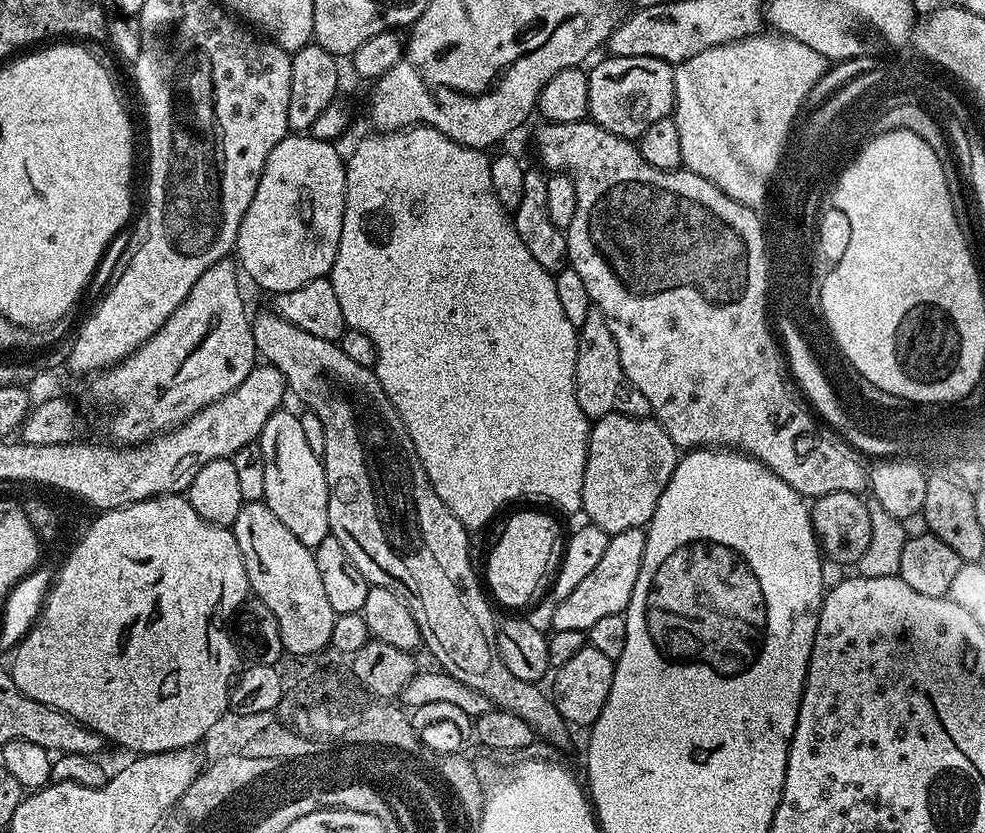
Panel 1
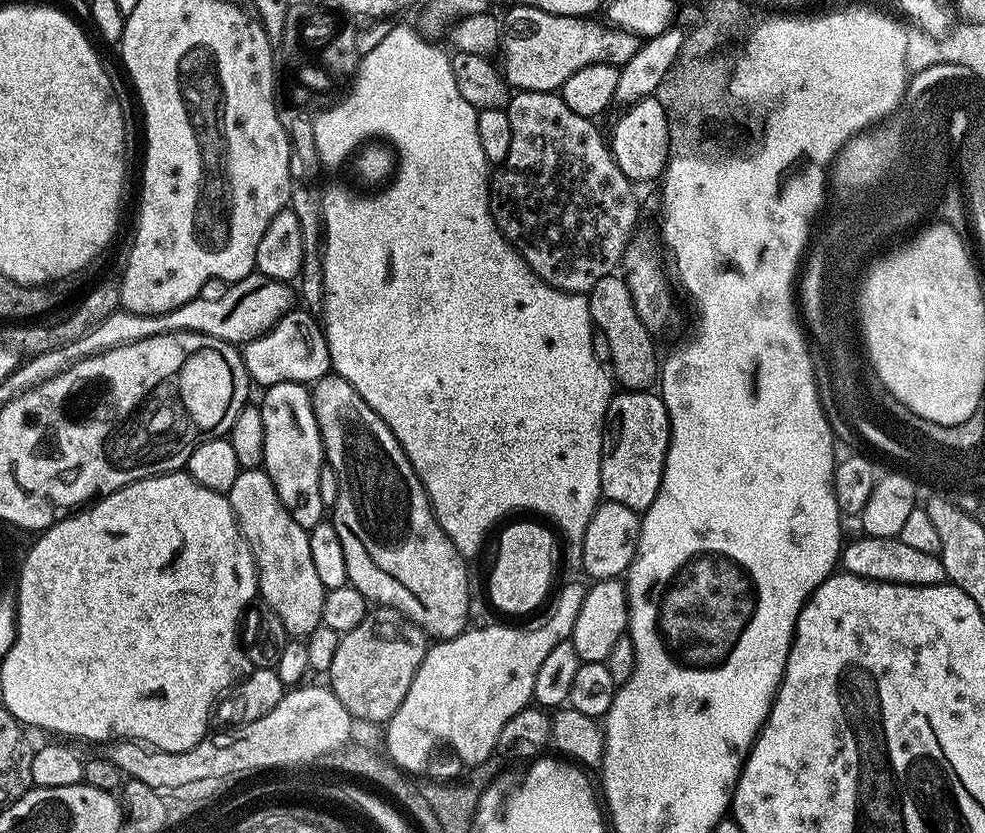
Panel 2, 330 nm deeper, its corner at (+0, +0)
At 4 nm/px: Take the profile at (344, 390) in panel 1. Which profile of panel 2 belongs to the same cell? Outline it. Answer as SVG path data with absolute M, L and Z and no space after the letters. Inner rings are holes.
M335 374L323 376L321 380L311 385L310 395L312 397L312 409L316 414L316 421L320 427L320 437L324 443L327 467L332 468L338 478L338 498L334 507L330 509L330 523L338 530L338 538L342 542L342 554L346 554L348 584L357 588L364 595L364 599L369 602L375 602L377 605L386 608L397 608L403 616L413 620L415 624L419 624L429 637L448 640L451 636L456 636L458 633L465 631L470 624L467 592L469 565L450 542L447 534L442 530L442 526L437 522L436 515L432 513L432 504L428 500L426 490L422 486L414 466L406 458L398 438L394 438L390 426L386 426L386 422L382 422L380 415L374 410L370 410L370 406L366 406L366 402L358 394L358 390L354 390L354 386L350 386L350 382L346 382L346 378Z

